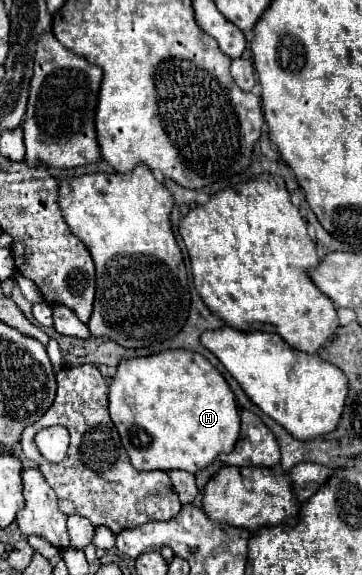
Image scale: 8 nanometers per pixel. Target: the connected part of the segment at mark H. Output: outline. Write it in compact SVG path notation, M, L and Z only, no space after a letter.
M164 350L146 358L122 360L110 384L110 416L136 470L186 470L196 474L208 468L218 454L228 454L240 434L240 414L226 378L202 354L190 350Z

